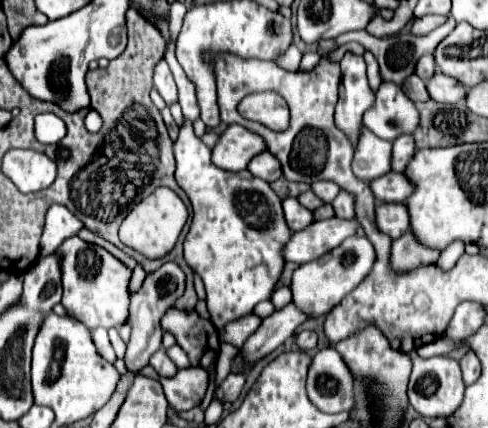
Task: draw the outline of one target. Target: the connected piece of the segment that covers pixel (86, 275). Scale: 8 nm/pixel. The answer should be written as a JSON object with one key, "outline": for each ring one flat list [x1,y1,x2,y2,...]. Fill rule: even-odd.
{"outline":[[78,236,64,240,64,244,56,250,56,254,62,260,62,288,64,288,62,304,68,316,80,320,90,330,120,328,122,324,128,322,128,306,130,306,128,282,132,272,122,262,118,262,104,248,88,244]]}

